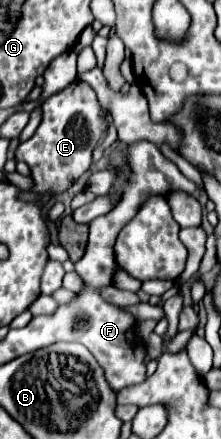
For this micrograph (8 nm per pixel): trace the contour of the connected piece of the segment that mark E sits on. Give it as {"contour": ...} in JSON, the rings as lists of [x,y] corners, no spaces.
{"contour":[[[70,83],[62,91],[54,93],[42,105],[42,123],[38,125],[32,139],[24,141],[16,149],[16,161],[24,161],[32,169],[34,191],[52,191],[54,195],[66,191],[80,175],[90,169],[92,151],[106,131],[96,93],[86,83]]]}

